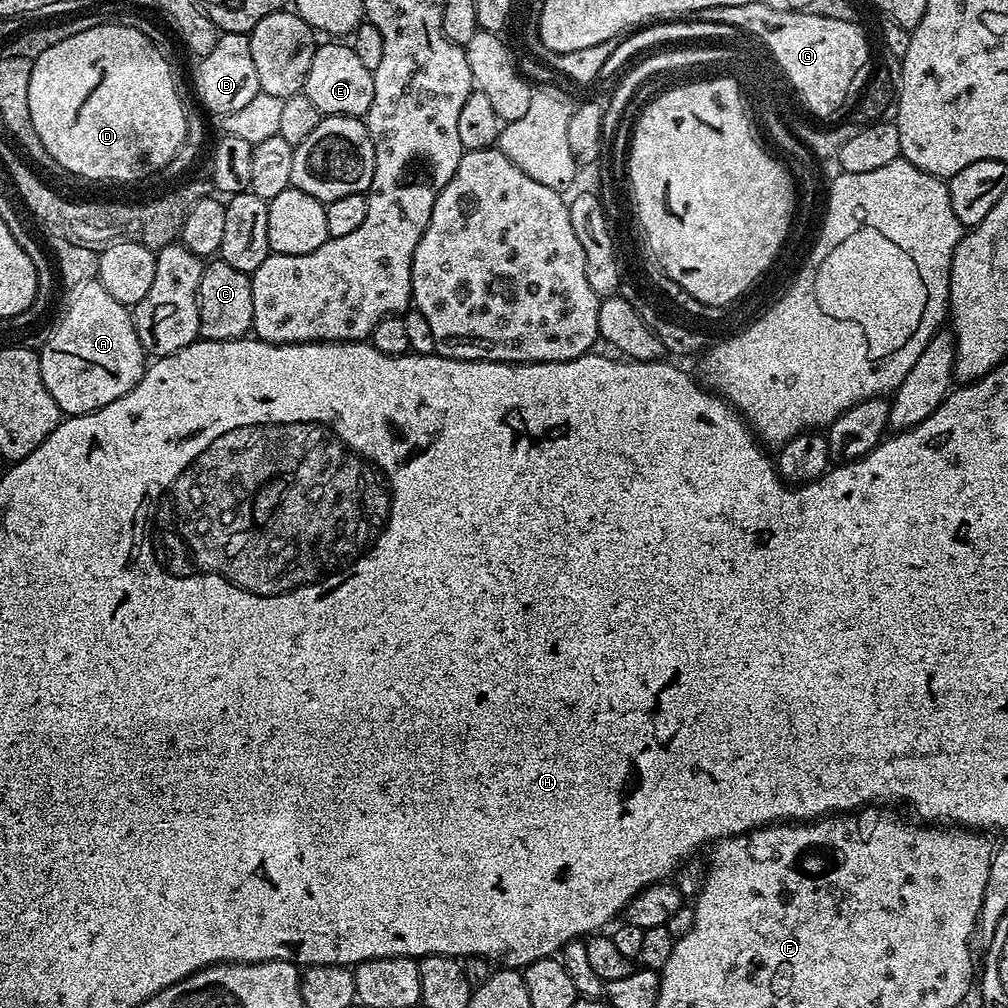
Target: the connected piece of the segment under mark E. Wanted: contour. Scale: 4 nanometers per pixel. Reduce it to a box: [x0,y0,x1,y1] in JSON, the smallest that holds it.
[304,42,374,117]

